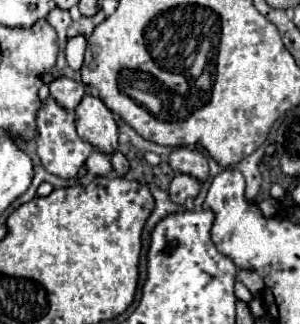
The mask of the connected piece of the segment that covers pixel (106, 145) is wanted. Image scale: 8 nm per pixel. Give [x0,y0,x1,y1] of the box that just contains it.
[75,95,117,153]

